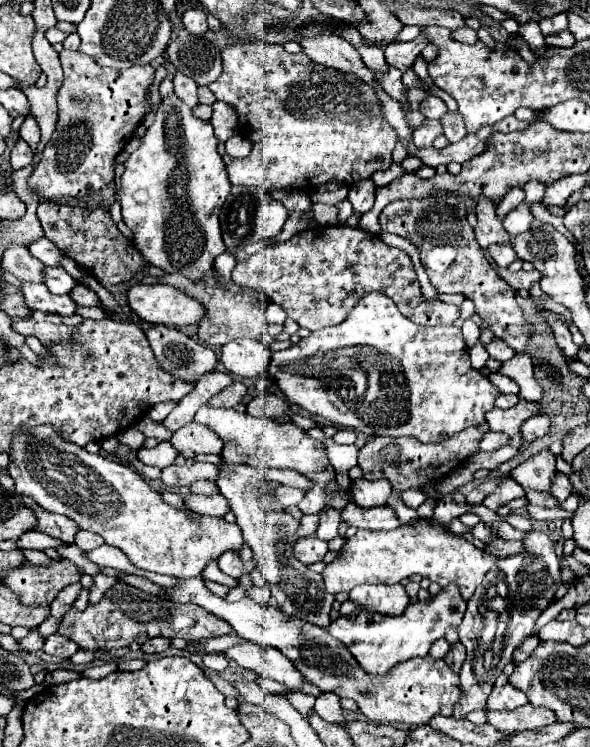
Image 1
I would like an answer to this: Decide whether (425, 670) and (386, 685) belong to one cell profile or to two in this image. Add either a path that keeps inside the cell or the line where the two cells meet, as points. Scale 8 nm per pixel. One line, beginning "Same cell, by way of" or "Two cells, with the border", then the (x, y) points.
Same cell, by way of (406, 681)

